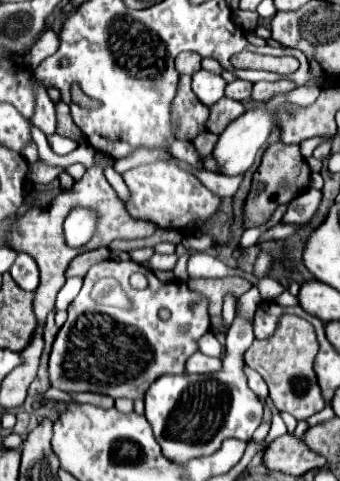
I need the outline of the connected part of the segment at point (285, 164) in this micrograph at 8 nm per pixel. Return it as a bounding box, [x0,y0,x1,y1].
[244,142,310,228]

